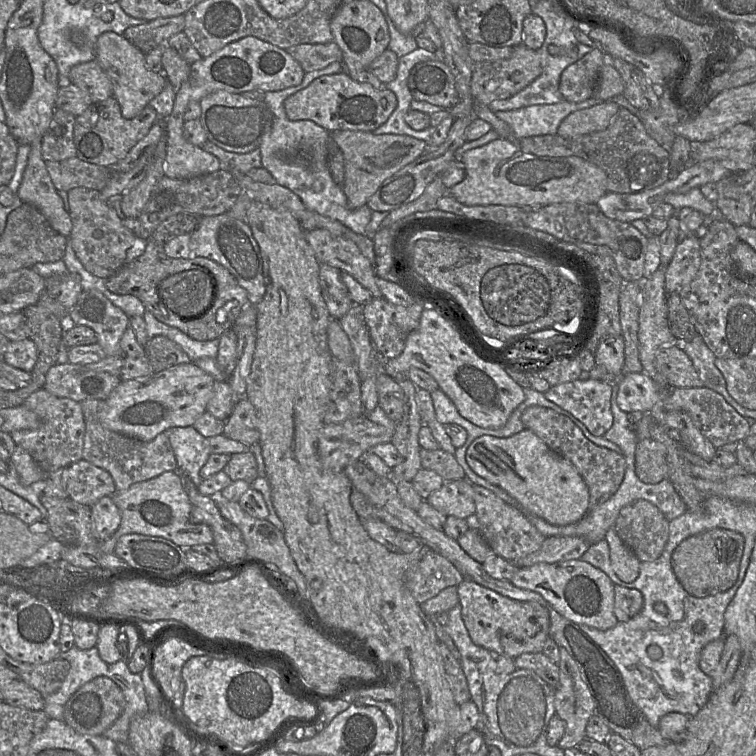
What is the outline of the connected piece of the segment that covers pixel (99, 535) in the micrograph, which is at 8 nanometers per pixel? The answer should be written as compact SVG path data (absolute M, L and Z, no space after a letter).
M104 496L91 507L93 535L102 542L118 530L121 524L121 512L110 496Z

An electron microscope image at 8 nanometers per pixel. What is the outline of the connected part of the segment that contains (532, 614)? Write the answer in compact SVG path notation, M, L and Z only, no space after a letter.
M467 579L457 589L462 619L474 644L513 659L523 653L542 652L550 629L550 613L545 606L510 599Z

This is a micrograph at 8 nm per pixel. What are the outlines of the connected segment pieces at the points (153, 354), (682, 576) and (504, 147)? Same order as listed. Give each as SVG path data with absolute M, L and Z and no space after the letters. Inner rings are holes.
M165 336L150 338L144 346L153 372L191 362L189 356L172 340Z
M716 528L683 540L671 557L673 573L681 587L693 597L726 592L737 582L744 552L744 537L735 531Z
M498 138L483 146L463 153L464 179L450 188L448 193L465 206L504 205L522 209L540 209L546 205L575 202L596 204L607 190L607 176L595 164L577 156L549 157L524 152L516 140Z

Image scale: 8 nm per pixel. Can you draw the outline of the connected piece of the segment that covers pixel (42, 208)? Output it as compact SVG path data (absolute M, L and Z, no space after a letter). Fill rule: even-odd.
M42 139L30 144L28 162L18 189L18 197L23 203L35 206L55 231L69 237L72 230L71 218L47 172L41 147Z

